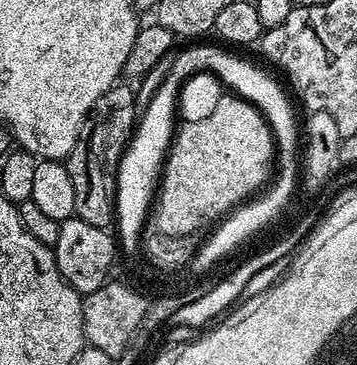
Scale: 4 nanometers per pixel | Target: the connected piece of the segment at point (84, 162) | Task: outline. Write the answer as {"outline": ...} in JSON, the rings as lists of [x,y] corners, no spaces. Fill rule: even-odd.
{"outline":[[[114,84],[95,104],[90,108],[89,114],[81,123],[81,131],[77,137],[75,148],[69,153],[67,165],[71,176],[71,185],[75,188],[75,208],[73,213],[76,218],[87,224],[95,224],[95,228],[109,230],[114,225],[117,212],[117,169],[121,167],[121,158],[125,154],[133,131],[139,121],[139,106],[133,99],[133,90],[129,86]]]}

